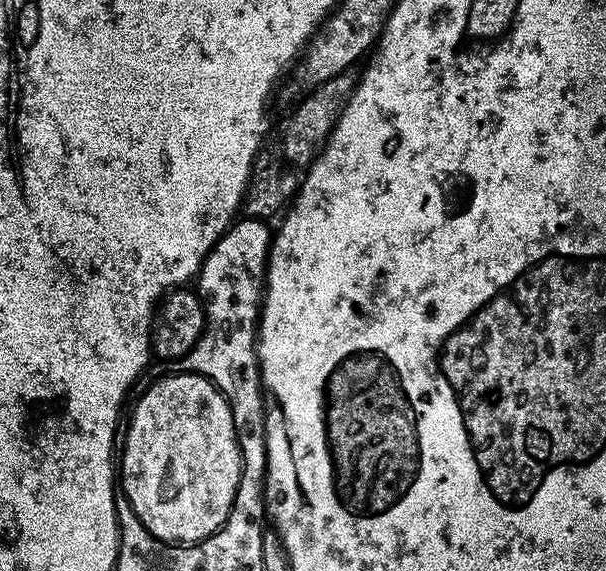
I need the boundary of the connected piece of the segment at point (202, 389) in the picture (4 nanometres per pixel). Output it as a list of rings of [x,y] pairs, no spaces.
[[[177,371],[175,375],[169,375],[157,380],[136,403],[131,421],[125,435],[125,445],[123,453],[119,455],[119,466],[117,473],[119,476],[119,487],[122,494],[128,499],[128,503],[135,510],[139,521],[146,525],[148,532],[159,540],[174,545],[188,545],[206,539],[221,528],[229,516],[230,509],[233,508],[234,497],[237,495],[239,477],[242,475],[242,455],[238,445],[237,427],[234,425],[233,410],[223,397],[222,393],[210,379],[200,374]]]

